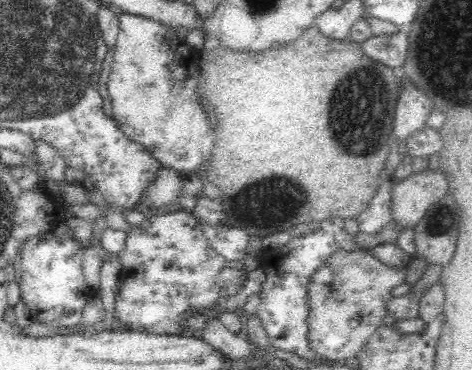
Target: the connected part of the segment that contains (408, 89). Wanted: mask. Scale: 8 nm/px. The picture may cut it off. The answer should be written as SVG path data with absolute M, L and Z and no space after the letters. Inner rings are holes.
M405 84L397 102L393 137L405 144L405 140L422 130L431 114L431 100L419 92L413 84Z

